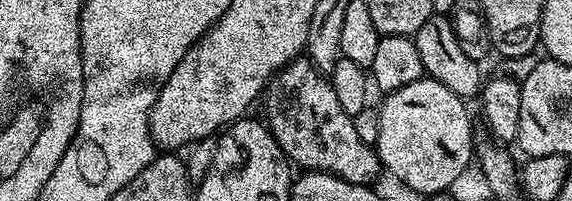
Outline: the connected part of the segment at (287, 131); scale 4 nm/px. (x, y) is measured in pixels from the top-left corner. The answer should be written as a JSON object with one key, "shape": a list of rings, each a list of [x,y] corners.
{"shape":[[[300,57],[281,68],[265,88],[266,99],[266,126],[296,168],[303,167],[299,169],[304,172],[327,171],[350,183],[364,185],[374,184],[374,179],[381,175],[375,148],[357,137],[354,118],[341,109],[328,76],[321,74],[310,59]]]}

